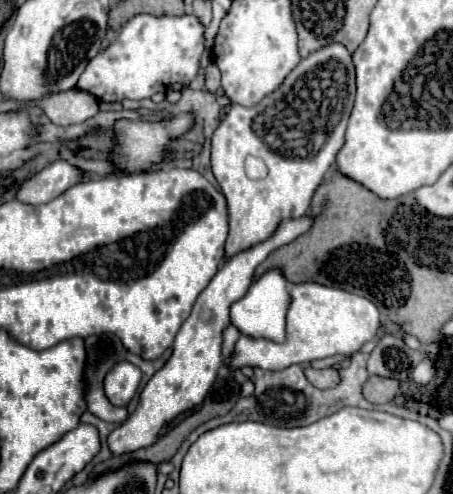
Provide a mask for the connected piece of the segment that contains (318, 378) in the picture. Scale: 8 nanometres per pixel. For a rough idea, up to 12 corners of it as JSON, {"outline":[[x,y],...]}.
{"outline":[[304,368],[316,388],[334,388],[340,382],[336,368]]}

